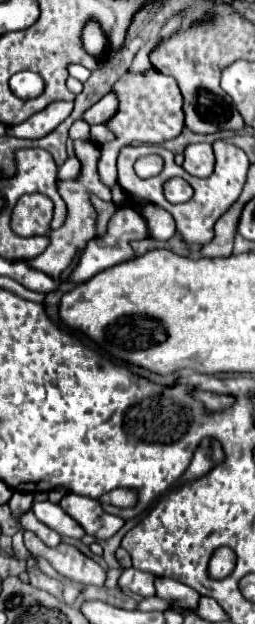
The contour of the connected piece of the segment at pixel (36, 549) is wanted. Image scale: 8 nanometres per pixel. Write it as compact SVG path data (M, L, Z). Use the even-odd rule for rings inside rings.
M24 530L24 544L32 556L46 558L56 572L60 572L64 578L72 582L92 586L104 586L106 582L106 572L102 570L102 566L86 558L80 550L76 550L70 544L58 544L50 548L34 532L28 530Z

